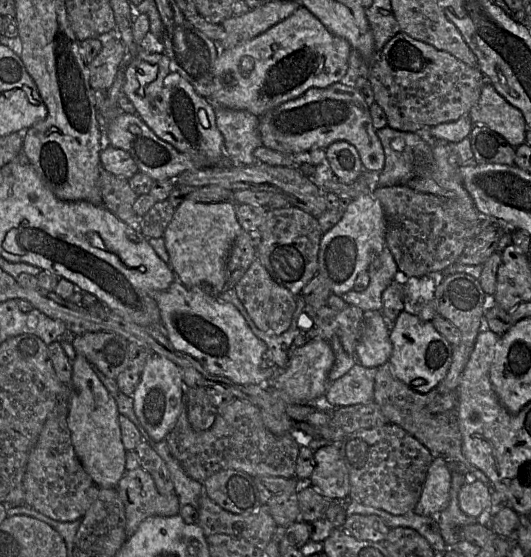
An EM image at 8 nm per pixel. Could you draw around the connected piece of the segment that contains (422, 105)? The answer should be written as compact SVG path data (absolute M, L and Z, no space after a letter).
M402 31L374 54L367 79L375 102L386 114L388 126L412 133L468 115L487 83L478 67L469 67L448 52L437 50Z

